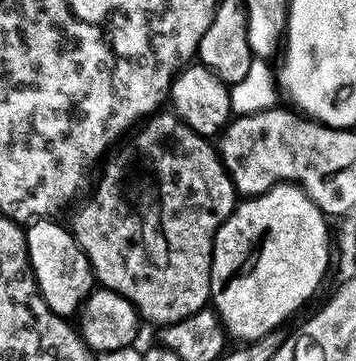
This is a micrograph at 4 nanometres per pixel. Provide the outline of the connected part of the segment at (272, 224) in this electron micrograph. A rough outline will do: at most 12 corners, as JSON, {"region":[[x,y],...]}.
{"region":[[296,184],[213,236],[209,299],[237,342],[321,284],[327,217]]}

